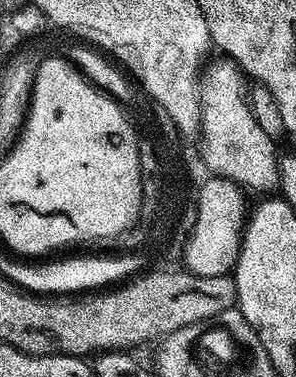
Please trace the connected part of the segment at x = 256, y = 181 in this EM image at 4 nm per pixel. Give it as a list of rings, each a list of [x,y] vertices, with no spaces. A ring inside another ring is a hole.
[[[229,60],[221,61],[222,62],[214,62],[211,66],[209,63],[200,74],[200,133],[202,132],[202,162],[210,169],[209,173],[211,175],[226,178],[230,182],[236,182],[247,191],[255,190],[256,193],[262,194],[258,196],[273,195],[275,191],[278,190],[278,159],[280,157],[279,151],[274,151],[274,146],[276,146],[275,139],[270,138],[268,132],[264,132],[264,128],[260,128],[260,124],[256,124],[256,116],[252,116],[252,108],[250,107],[250,99],[248,97],[248,82],[242,71]]]

